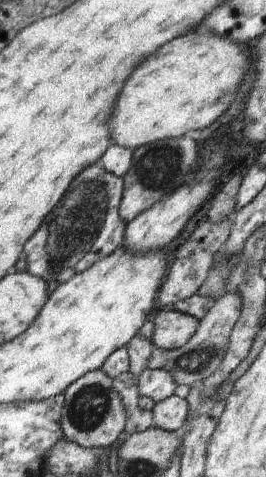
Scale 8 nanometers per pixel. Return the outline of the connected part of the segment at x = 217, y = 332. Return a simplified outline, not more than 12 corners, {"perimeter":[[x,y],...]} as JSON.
{"perimeter":[[240,296],[214,301],[196,334],[174,350],[153,347],[147,368],[177,384],[220,368],[240,316]]}

